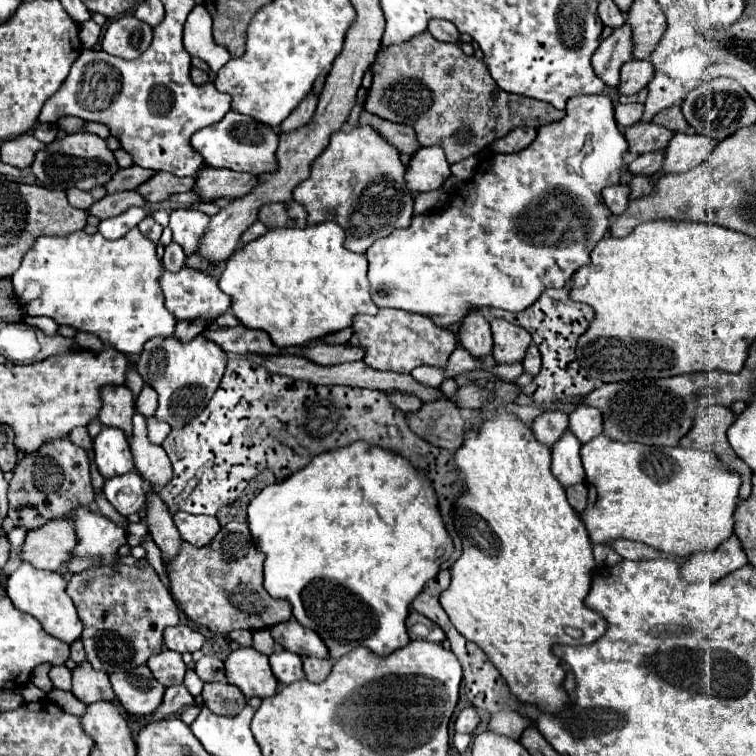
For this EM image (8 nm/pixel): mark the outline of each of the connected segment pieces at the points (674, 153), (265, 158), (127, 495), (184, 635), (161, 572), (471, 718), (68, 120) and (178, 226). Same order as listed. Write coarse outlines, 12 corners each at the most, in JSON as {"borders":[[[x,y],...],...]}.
{"borders":[[[676,133],[666,147],[664,173],[700,165],[716,141]],[[238,111],[192,135],[210,167],[274,173],[278,135]],[[136,471],[106,479],[104,495],[124,517],[146,501]],[[184,623],[164,629],[164,645],[178,653],[202,649],[206,637]],[[150,536],[142,543],[146,558],[167,589],[170,582],[160,549]],[[474,707],[458,713],[458,733],[474,733],[480,717]],[[73,116],[59,119],[59,128],[67,134],[80,132],[85,121]],[[196,209],[170,213],[174,241],[198,253],[210,217]]]}

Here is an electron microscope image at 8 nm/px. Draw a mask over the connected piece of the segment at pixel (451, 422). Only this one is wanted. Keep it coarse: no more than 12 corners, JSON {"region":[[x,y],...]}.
{"region":[[450,399],[408,413],[424,441],[448,451],[462,445],[466,423]]}

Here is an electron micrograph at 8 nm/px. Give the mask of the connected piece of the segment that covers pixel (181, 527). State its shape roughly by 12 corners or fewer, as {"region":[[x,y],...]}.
{"region":[[174,513],[184,541],[208,545],[220,531],[210,515]]}

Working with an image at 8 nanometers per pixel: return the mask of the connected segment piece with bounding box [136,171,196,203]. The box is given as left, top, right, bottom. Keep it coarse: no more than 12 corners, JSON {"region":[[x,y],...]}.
{"region":[[160,171],[136,191],[148,203],[192,191],[194,177]]}

